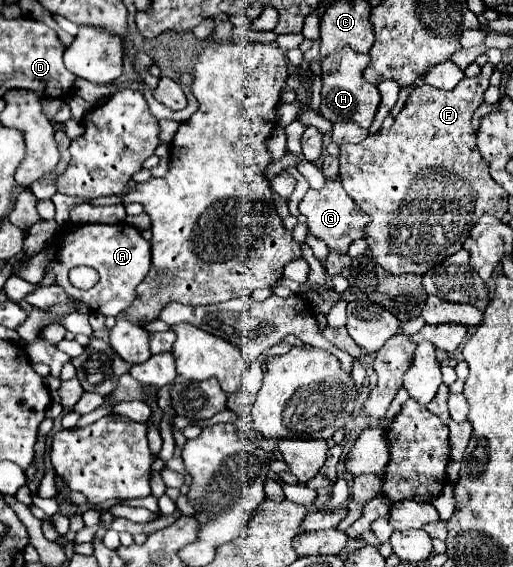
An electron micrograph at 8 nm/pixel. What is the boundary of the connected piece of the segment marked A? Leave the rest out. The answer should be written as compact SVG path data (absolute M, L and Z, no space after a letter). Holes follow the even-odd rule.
M83 224L75 230L59 234L59 240L53 244L53 258L45 264L45 270L51 270L55 276L55 284L65 288L71 302L67 304L55 304L49 308L43 308L47 318L43 318L43 328L53 324L55 320L61 320L65 314L77 312L77 302L85 304L91 312L99 312L103 316L117 316L125 308L131 306L135 300L135 288L137 284L147 276L151 266L151 246L149 242L139 234L137 228L129 224ZM73 266L93 266L99 272L99 282L91 290L77 290L71 286L67 274Z

